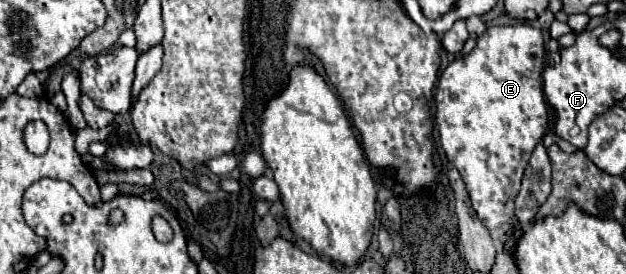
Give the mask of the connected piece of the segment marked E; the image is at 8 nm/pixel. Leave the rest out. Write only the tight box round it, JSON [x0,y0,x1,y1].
[435,24,547,248]

